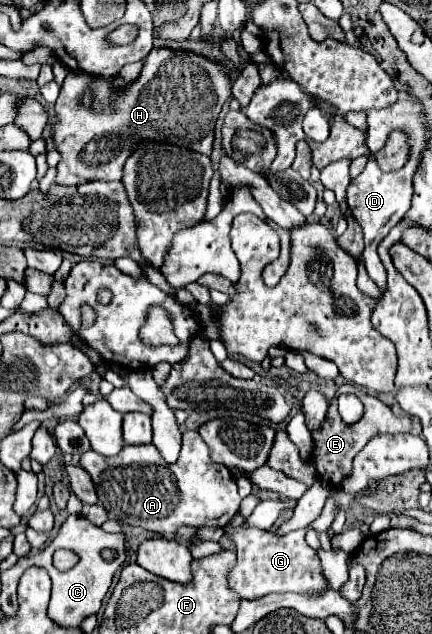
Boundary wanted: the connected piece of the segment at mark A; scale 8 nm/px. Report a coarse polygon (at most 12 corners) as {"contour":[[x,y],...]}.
{"contour":[[196,430],[168,464],[154,444],[88,450],[110,518],[150,532],[224,528],[232,472]]}

